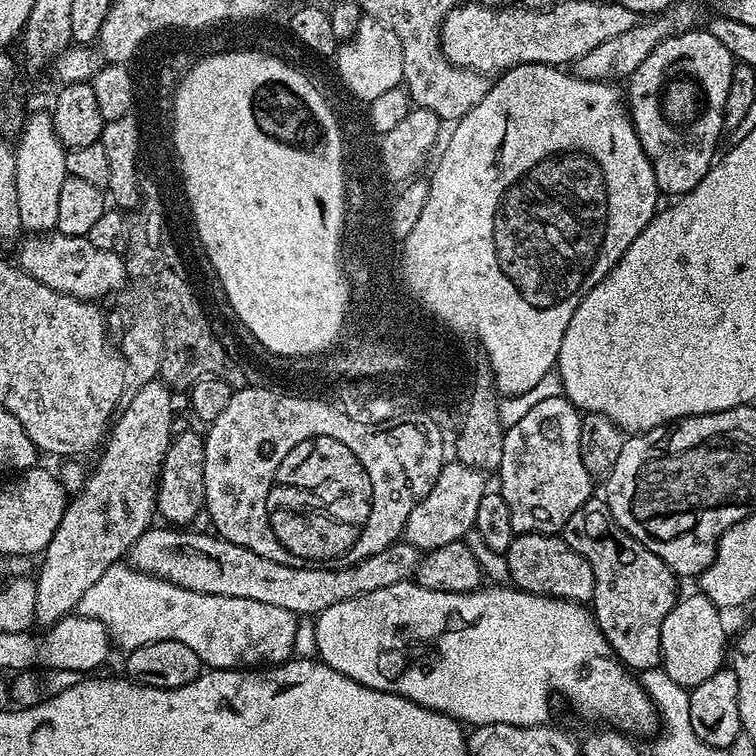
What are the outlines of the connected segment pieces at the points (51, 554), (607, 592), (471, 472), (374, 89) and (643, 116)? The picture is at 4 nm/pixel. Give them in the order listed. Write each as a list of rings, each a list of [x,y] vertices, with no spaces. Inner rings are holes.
[[[158,378],[139,385],[135,390],[128,406],[125,410],[123,407],[109,431],[96,471],[93,474],[91,471],[83,488],[67,503],[53,538],[42,553],[42,566],[36,574],[35,621],[44,628],[75,611],[86,590],[102,578],[110,565],[119,563],[131,551],[134,542],[151,527],[152,518],[156,516],[156,487],[175,429],[176,414],[171,405],[173,391]]]
[[[607,499],[586,501],[566,522],[562,535],[571,548],[590,562],[590,570],[594,570],[590,611],[620,663],[636,674],[659,669],[662,622],[666,622],[666,614],[670,614],[678,599],[676,573],[669,570],[658,554],[646,550],[642,542],[616,525],[608,512]]]
[[[459,462],[445,463],[430,494],[414,506],[404,527],[403,539],[421,550],[441,548],[455,540],[464,540],[476,527],[478,506],[486,491],[485,473]]]
[[[365,18],[356,33],[337,47],[334,63],[349,94],[357,96],[363,102],[378,98],[378,94],[383,94],[386,90],[399,88],[404,82],[402,42],[398,34],[394,34],[390,26],[371,18]]]
[[[696,31],[680,32],[677,36],[666,38],[626,80],[626,103],[632,124],[636,127],[642,148],[646,150],[646,158],[650,158],[661,193],[668,198],[685,196],[694,190],[694,186],[698,186],[698,182],[702,182],[717,155],[716,143],[720,140],[720,132],[725,131],[726,90],[730,90],[734,59],[730,50],[722,46],[712,33]]]

